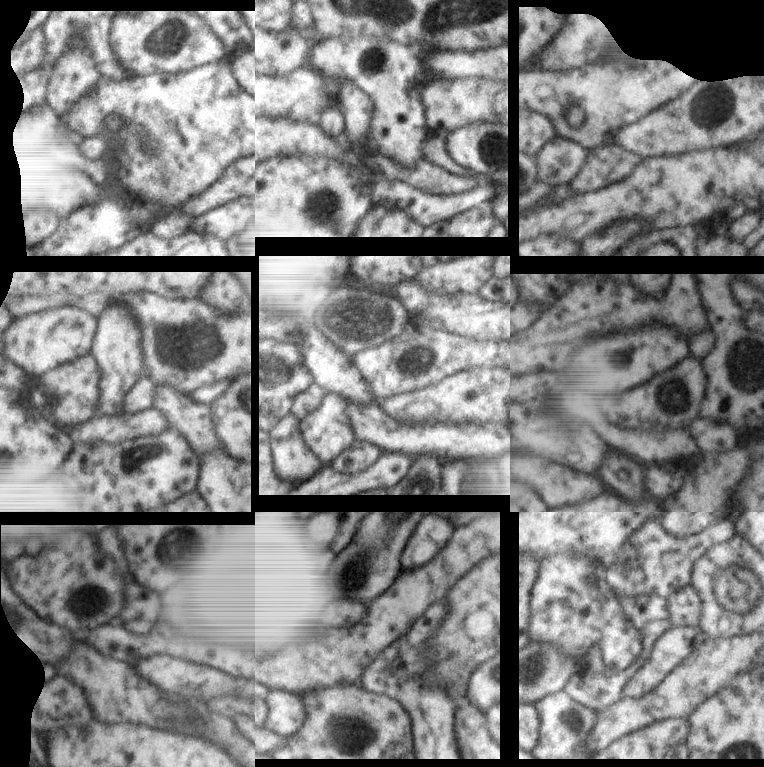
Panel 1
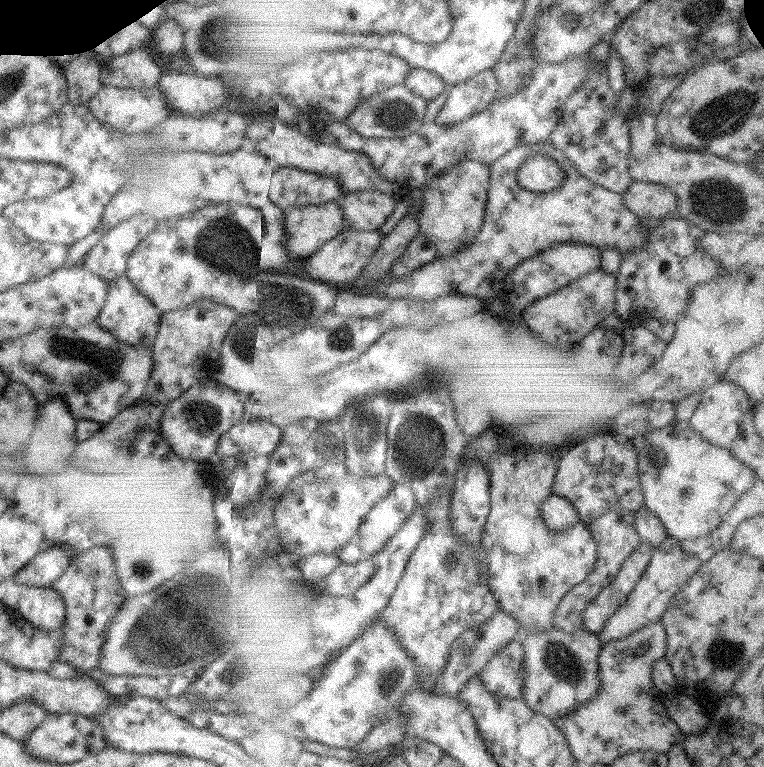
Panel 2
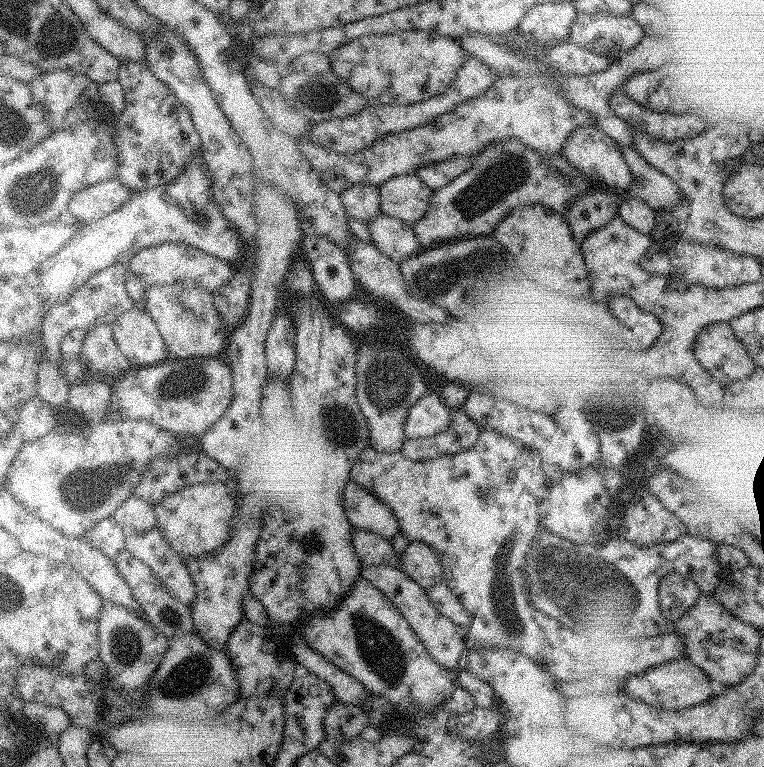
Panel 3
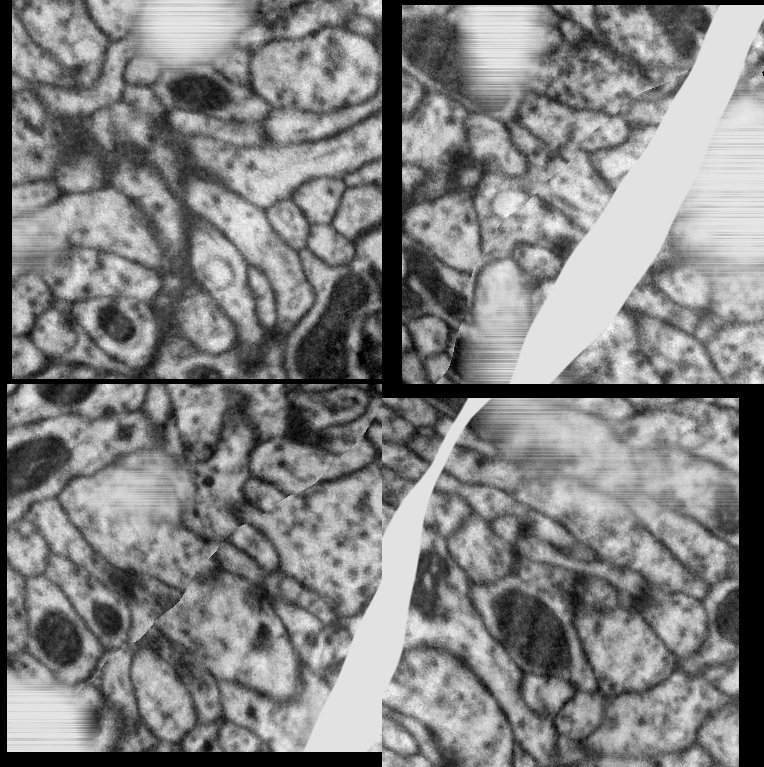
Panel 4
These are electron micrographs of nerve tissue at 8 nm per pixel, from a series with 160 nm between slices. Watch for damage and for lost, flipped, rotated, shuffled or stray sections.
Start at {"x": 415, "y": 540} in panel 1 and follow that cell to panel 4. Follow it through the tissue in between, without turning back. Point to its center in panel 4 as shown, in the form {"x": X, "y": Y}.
{"x": 262, "y": 495}

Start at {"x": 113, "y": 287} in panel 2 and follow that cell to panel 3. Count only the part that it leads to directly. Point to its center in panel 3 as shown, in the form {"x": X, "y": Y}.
{"x": 612, "y": 255}

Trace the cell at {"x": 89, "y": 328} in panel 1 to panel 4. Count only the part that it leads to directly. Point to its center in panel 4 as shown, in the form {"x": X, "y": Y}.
{"x": 757, "y": 358}

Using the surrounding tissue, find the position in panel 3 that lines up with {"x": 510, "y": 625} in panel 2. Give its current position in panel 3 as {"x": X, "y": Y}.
{"x": 258, "y": 614}

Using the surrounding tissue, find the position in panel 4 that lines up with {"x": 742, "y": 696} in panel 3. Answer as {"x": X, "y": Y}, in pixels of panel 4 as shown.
{"x": 660, "y": 715}

